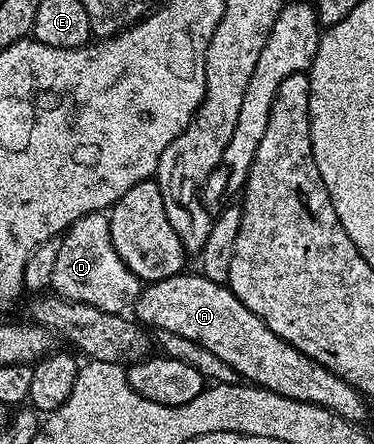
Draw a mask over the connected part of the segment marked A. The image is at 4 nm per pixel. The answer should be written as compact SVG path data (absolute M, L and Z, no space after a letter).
M184 271L169 279L152 281L140 292L133 306L134 320L144 327L155 331L173 331L173 335L181 335L184 339L193 339L193 343L201 343L201 347L209 347L217 359L229 363L233 371L237 371L244 382L277 392L279 389L279 343L281 338L273 335L269 327L227 285L218 285L198 272Z

